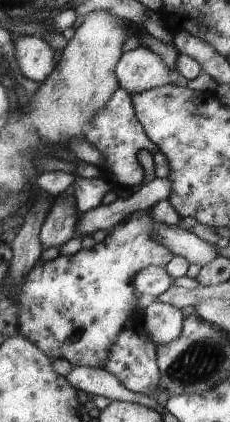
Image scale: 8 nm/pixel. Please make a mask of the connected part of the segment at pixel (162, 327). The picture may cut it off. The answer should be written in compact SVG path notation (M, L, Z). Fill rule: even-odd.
M153 300L141 313L143 327L149 339L157 344L168 344L182 332L183 313L178 307Z

